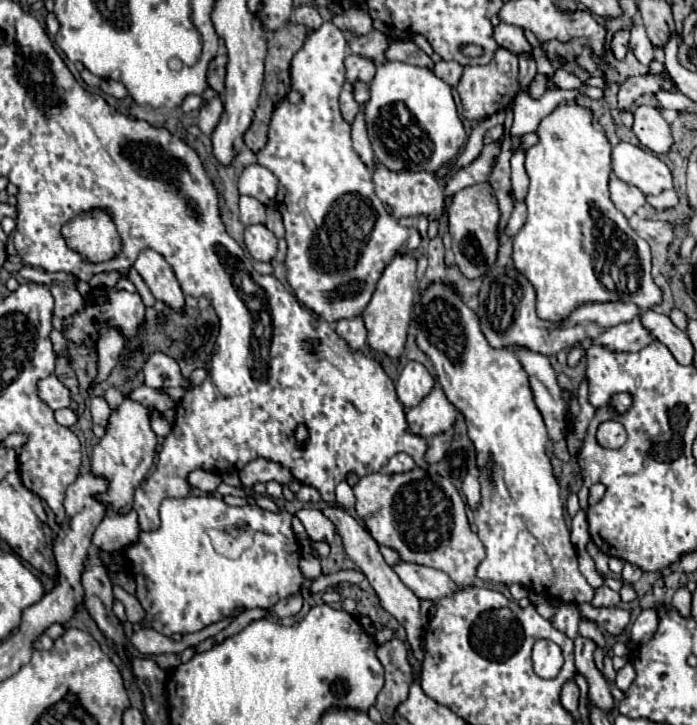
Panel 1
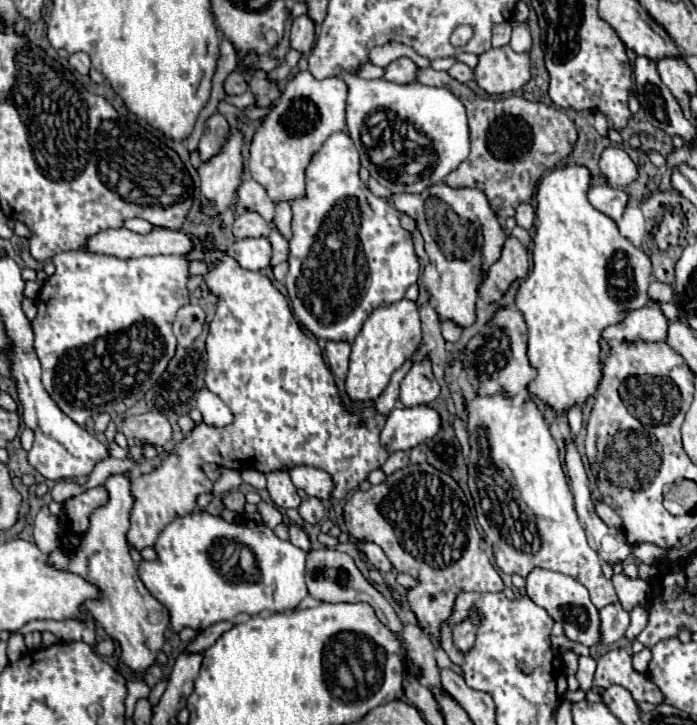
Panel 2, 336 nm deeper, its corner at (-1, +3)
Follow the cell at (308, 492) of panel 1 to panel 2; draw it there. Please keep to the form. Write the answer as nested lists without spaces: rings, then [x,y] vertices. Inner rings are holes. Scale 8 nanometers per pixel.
[[[268,472],[266,480],[268,480],[268,492],[278,508],[298,508],[300,506],[302,500],[300,500],[296,486],[292,484],[288,472],[274,472],[274,476],[272,476],[272,472]]]

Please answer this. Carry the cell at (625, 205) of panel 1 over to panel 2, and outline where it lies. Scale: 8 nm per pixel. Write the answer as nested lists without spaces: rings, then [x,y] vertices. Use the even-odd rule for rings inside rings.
[[[598,184],[588,190],[588,200],[596,210],[604,212],[606,216],[610,216],[612,220],[618,222],[626,208],[628,196],[620,188],[610,188],[608,184]]]

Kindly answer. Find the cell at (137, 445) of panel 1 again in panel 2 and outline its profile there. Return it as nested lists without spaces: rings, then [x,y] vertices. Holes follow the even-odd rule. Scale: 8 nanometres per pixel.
[[[114,474],[104,482],[104,488],[110,492],[110,500],[106,506],[94,510],[90,516],[90,528],[82,538],[80,546],[70,554],[68,570],[82,576],[90,584],[100,590],[98,600],[88,600],[90,616],[102,624],[106,634],[120,644],[120,660],[134,670],[136,676],[144,676],[146,670],[156,662],[158,650],[164,646],[164,632],[170,624],[168,612],[146,586],[140,582],[134,560],[130,558],[130,548],[126,542],[126,532],[130,526],[130,480]]]

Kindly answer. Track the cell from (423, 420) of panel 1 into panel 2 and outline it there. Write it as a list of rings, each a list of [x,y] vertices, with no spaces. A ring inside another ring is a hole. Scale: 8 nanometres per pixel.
[[[430,406],[394,408],[380,434],[380,442],[388,452],[410,450],[440,430],[440,416]]]

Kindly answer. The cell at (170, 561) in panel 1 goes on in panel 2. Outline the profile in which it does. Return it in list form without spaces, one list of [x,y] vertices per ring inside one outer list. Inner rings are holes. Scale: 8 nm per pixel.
[[[192,512],[192,514],[188,514],[188,516],[184,516],[184,518],[176,518],[176,520],[174,520],[174,522],[170,524],[170,526],[166,526],[166,528],[164,528],[164,530],[160,532],[160,536],[158,536],[158,540],[156,540],[156,546],[154,546],[154,550],[158,552],[158,560],[154,560],[154,562],[146,562],[146,560],[144,560],[144,562],[142,562],[140,566],[138,566],[138,574],[140,574],[140,580],[144,582],[144,586],[148,588],[148,592],[150,592],[150,594],[152,594],[152,596],[154,596],[154,598],[156,598],[158,602],[162,602],[162,604],[164,604],[164,606],[168,608],[168,612],[170,612],[170,626],[172,626],[172,630],[174,630],[174,632],[180,632],[182,628],[194,628],[196,632],[200,632],[200,630],[204,630],[204,628],[208,628],[208,626],[212,626],[212,624],[216,624],[216,622],[222,622],[222,620],[234,620],[234,616],[238,616],[238,614],[258,614],[258,612],[262,612],[262,611],[278,613],[278,612],[286,612],[288,610],[294,610],[296,606],[300,604],[300,600],[302,600],[304,596],[308,596],[308,590],[306,590],[306,584],[304,584],[304,562],[306,562],[306,552],[304,552],[304,550],[300,550],[300,548],[296,546],[292,546],[290,542],[284,542],[284,540],[280,540],[280,538],[278,538],[278,536],[276,536],[276,534],[274,534],[274,532],[272,532],[272,530],[270,530],[268,526],[264,526],[264,524],[256,524],[254,528],[248,528],[248,526],[244,526],[244,524],[238,524],[238,522],[234,522],[234,524],[230,524],[230,522],[224,522],[224,520],[220,518],[220,516],[212,516],[212,514],[208,514],[208,512]],[[216,538],[226,538],[226,540],[234,540],[234,542],[240,542],[240,544],[244,544],[244,546],[248,546],[248,548],[252,550],[252,554],[256,556],[256,566],[258,566],[258,570],[260,570],[260,578],[258,578],[258,582],[234,582],[234,580],[230,580],[228,576],[222,576],[222,574],[218,572],[218,568],[214,568],[214,566],[212,566],[212,562],[210,562],[210,554],[208,554],[208,550],[210,550],[210,546],[212,546],[212,542],[214,542]],[[280,558],[282,558],[282,566],[280,566],[280,577],[277,577],[275,591],[274,591],[274,588],[272,588],[272,584],[274,584],[274,566],[276,566],[276,564],[280,562]]]

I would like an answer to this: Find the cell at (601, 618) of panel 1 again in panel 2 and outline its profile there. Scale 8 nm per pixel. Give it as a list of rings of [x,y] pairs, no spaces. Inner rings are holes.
[[[536,568],[526,576],[526,594],[534,604],[542,606],[554,622],[564,624],[570,640],[578,640],[584,646],[594,646],[594,644],[600,642],[598,610],[592,604],[592,600],[588,596],[588,590],[580,582],[576,582],[574,578],[570,578],[566,574],[544,570],[544,568]]]

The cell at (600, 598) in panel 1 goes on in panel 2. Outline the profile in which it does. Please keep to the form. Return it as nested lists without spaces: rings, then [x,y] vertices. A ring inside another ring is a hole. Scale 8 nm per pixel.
[[[620,604],[604,606],[600,610],[600,636],[602,636],[600,644],[608,646],[618,642],[628,626],[630,626],[630,616]]]

